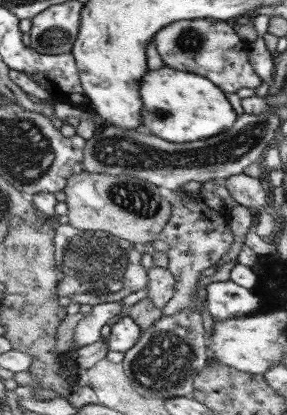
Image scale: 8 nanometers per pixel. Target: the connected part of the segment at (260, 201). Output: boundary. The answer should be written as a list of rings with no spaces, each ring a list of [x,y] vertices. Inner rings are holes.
[[[244,173],[228,176],[223,185],[236,204],[241,206],[261,208],[261,206],[266,206],[266,202],[269,202],[269,193],[259,179],[249,177]]]

